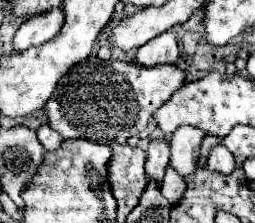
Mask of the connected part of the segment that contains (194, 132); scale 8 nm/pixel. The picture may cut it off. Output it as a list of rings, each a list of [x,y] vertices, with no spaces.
[[[180,127],[170,139],[170,167],[178,171],[178,175],[188,177],[194,173],[198,157],[200,157],[200,143],[204,135],[196,127]]]

